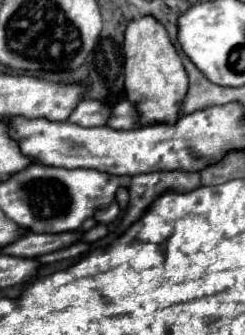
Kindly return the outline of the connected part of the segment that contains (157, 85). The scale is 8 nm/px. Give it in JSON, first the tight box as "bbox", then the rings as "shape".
{"bbox":[125,16,187,124],"shape":[[[141,16],[127,24],[125,30],[125,92],[131,102],[137,104],[143,124],[175,122],[179,118],[179,104],[187,94],[187,74],[169,40],[169,34],[161,22],[153,16]]]}

